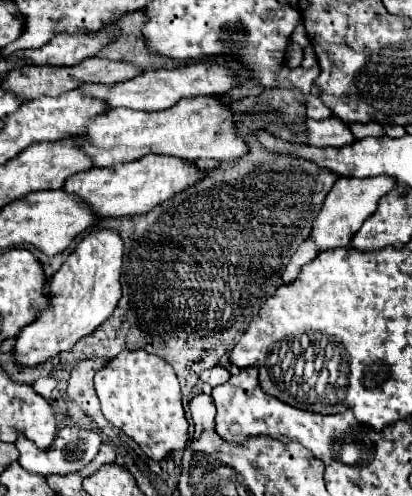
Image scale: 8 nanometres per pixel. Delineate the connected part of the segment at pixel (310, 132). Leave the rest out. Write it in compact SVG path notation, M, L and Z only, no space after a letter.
M305 118L307 124L307 144L311 146L345 146L349 142L353 142L353 134L349 130L349 126L345 126L341 120L337 118L325 118L325 120L313 120L313 118Z

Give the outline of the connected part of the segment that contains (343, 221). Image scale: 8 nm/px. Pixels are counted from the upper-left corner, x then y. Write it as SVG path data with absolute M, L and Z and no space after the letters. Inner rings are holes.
M339 178L333 184L331 192L325 196L321 210L313 220L309 240L317 246L319 252L349 246L361 222L365 222L365 218L377 208L377 198L381 198L381 194L387 194L391 188L393 182L389 182L389 178L365 178L365 182L361 182L361 178Z

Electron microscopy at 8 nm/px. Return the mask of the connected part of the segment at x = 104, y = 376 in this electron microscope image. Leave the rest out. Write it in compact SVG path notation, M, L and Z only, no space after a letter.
M145 350L121 352L95 372L95 390L103 416L133 438L149 458L161 460L169 452L185 448L189 424L181 406L179 380L173 368L159 356Z

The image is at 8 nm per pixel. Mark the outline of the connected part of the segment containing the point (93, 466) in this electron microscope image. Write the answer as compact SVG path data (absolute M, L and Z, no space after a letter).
M101 444L101 448L99 448L97 456L93 458L93 462L89 462L89 474L97 472L103 464L113 462L113 460L115 460L115 450L113 450L111 446L107 446L107 444Z

